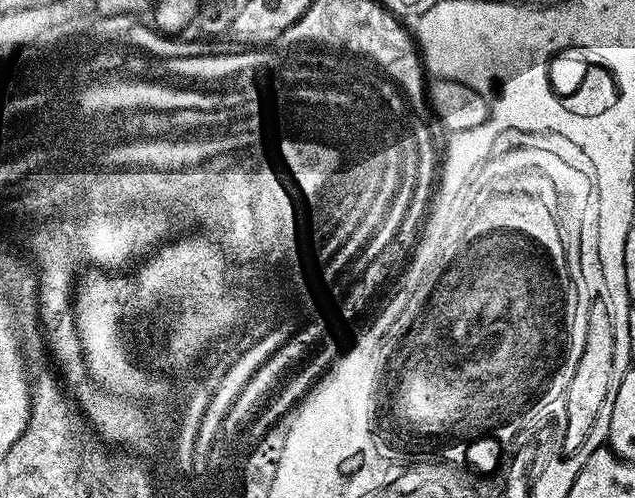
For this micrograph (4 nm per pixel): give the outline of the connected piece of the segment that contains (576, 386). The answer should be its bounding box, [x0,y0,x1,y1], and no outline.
[561,303,613,453]

